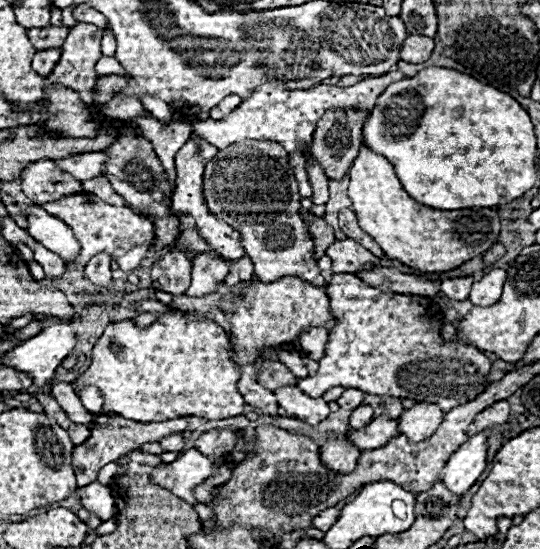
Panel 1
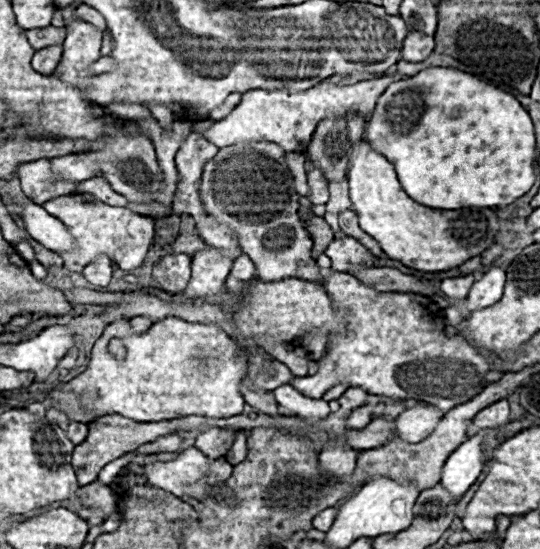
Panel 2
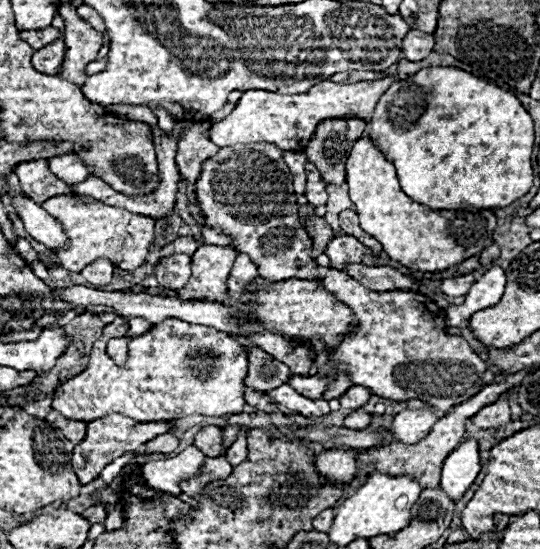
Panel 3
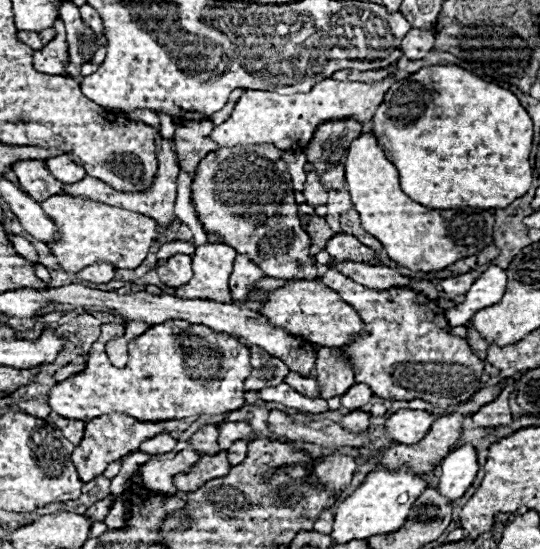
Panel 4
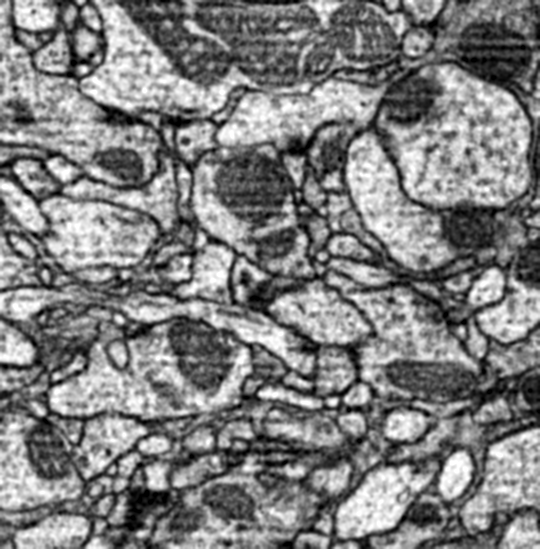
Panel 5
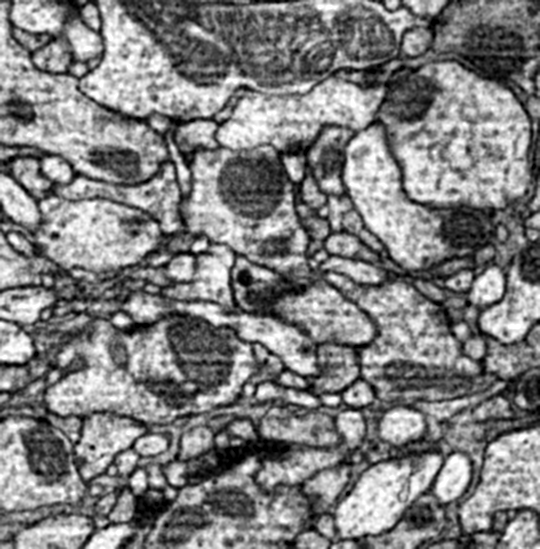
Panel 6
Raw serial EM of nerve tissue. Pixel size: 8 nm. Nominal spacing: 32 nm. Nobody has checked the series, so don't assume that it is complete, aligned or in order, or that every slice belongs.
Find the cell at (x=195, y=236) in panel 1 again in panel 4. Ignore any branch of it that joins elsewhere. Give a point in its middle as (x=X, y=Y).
(x=175, y=247)

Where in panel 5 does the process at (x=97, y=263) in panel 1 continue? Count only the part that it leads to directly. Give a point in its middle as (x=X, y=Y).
(x=101, y=275)

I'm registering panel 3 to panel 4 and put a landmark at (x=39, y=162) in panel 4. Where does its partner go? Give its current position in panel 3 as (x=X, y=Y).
(x=39, y=162)

